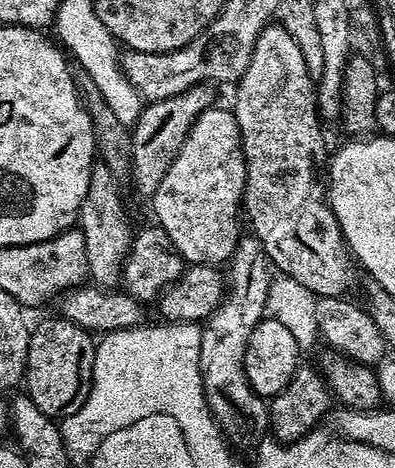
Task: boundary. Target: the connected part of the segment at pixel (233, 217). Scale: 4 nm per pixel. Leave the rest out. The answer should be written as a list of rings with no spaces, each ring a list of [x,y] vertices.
[[[220,105],[208,107],[197,118],[195,125],[187,133],[175,161],[171,161],[171,169],[163,173],[163,181],[152,188],[153,215],[156,226],[163,228],[167,237],[175,241],[175,249],[179,249],[186,264],[196,265],[208,263],[221,265],[232,260],[237,249],[243,228],[243,200],[245,198],[245,155],[241,151],[241,134],[232,110],[225,111]]]

